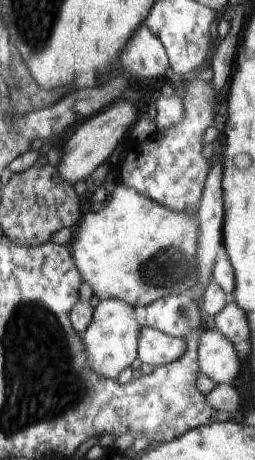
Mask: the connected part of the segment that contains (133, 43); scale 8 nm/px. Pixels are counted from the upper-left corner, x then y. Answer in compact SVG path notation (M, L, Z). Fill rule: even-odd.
M143 23L128 40L128 46L120 54L120 64L117 63L117 66L140 78L156 78L168 70L169 64L162 42Z

